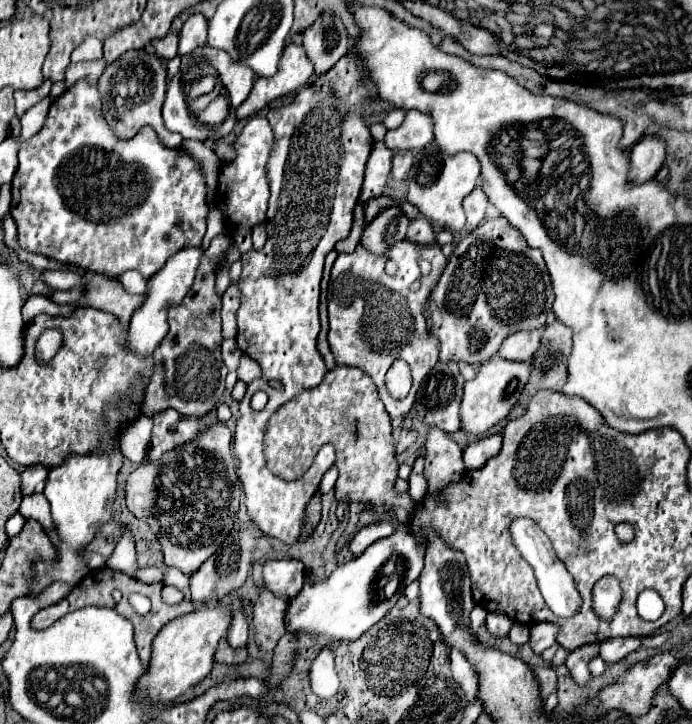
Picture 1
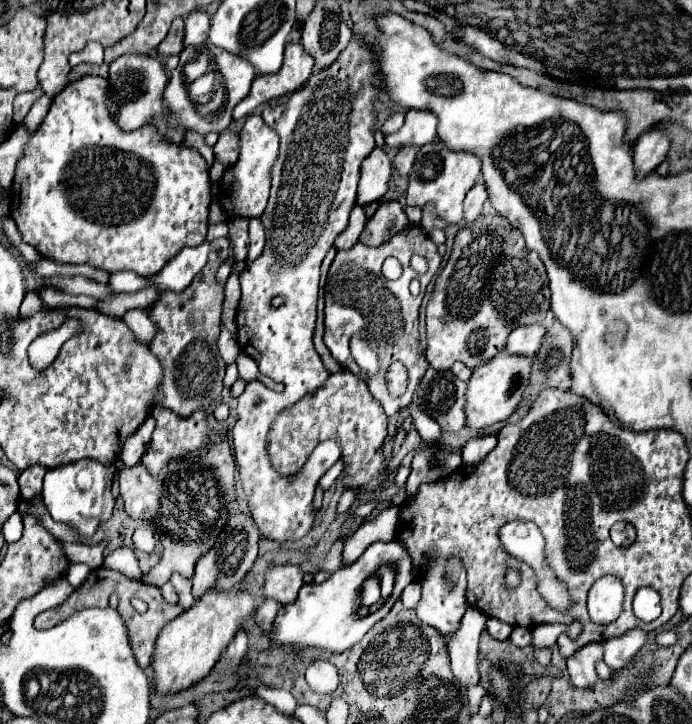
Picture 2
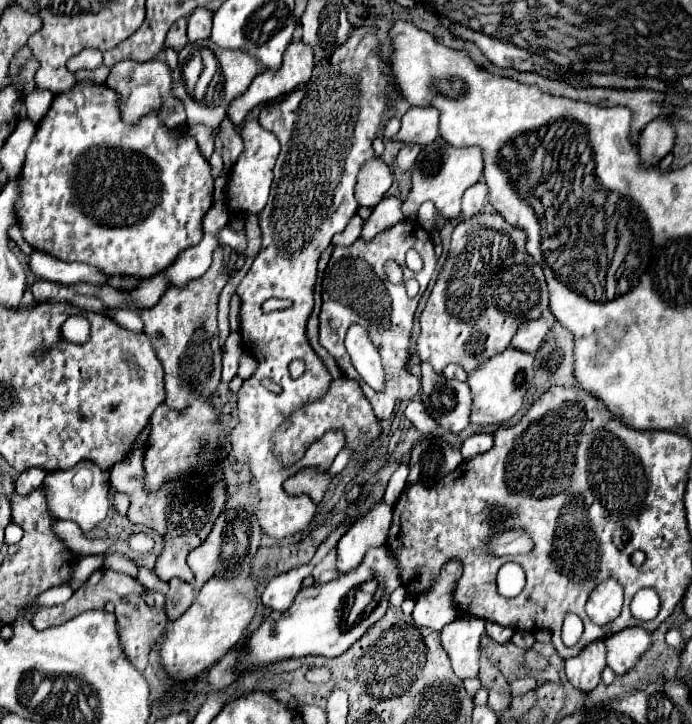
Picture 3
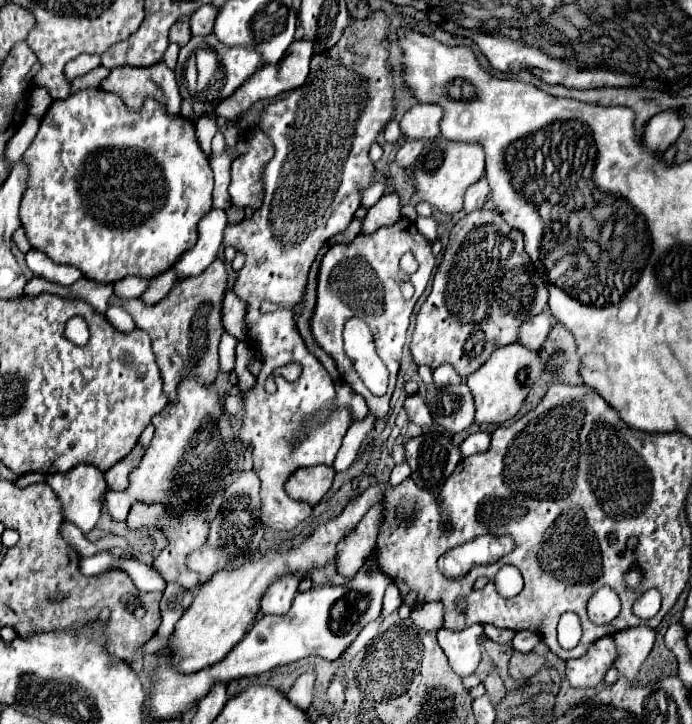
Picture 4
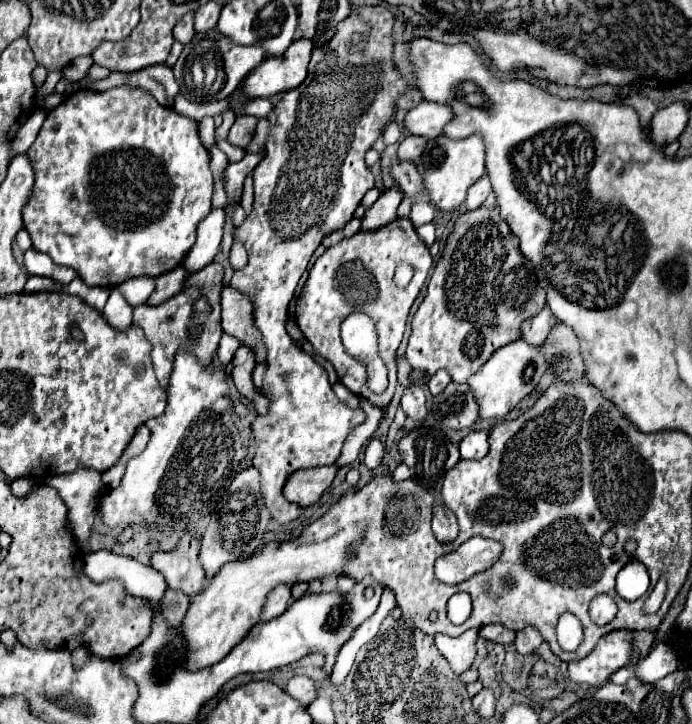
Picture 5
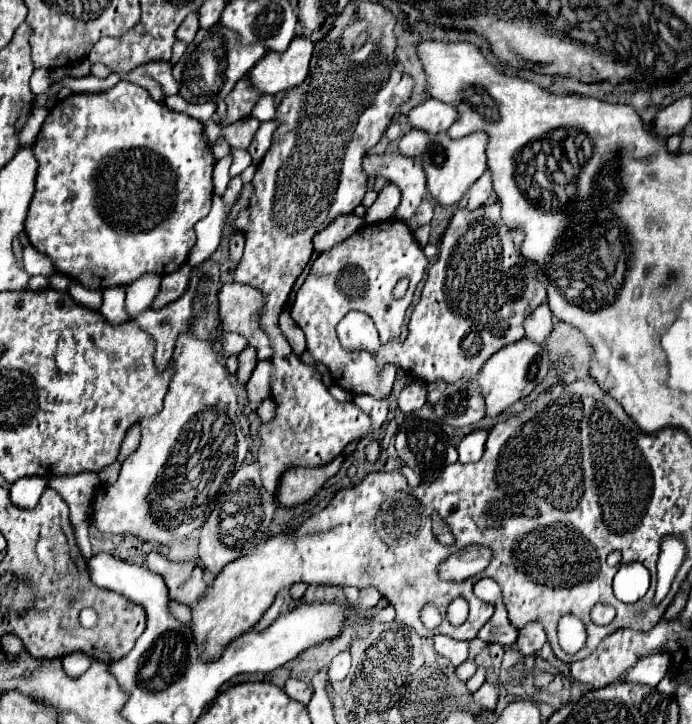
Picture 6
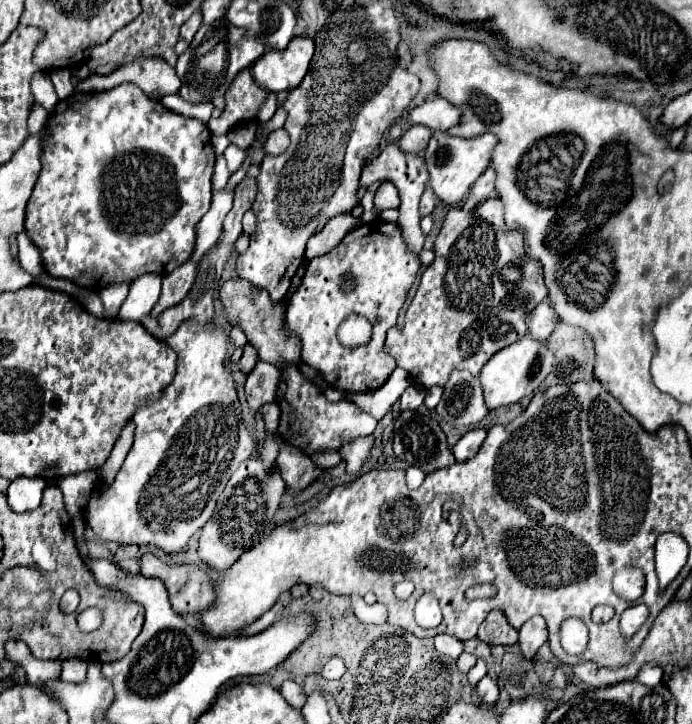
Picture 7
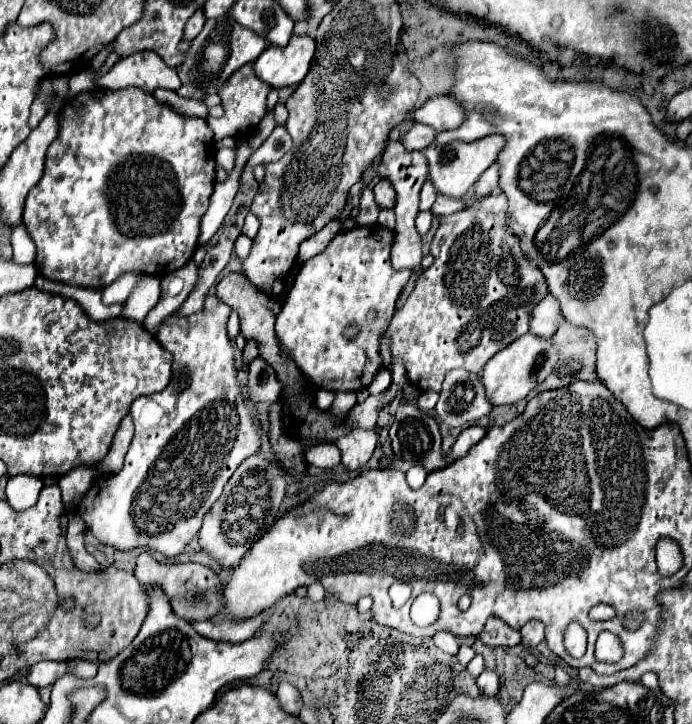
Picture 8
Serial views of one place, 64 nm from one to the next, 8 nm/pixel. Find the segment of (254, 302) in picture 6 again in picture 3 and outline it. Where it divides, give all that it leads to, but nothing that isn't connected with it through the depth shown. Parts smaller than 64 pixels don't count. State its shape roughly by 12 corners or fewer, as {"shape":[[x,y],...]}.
{"shape":[[230,298],[230,330],[240,332],[240,298]]}

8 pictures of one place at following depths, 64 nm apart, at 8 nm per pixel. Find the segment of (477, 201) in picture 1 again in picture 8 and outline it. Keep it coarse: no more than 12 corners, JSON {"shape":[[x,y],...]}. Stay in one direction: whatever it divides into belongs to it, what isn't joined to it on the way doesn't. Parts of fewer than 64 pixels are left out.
{"shape":[[494,162],[474,184],[476,196],[498,190],[500,164]]}

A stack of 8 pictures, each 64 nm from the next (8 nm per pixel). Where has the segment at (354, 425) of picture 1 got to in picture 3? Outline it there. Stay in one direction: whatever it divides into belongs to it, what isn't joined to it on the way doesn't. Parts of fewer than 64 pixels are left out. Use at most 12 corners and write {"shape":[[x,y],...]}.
{"shape":[[344,376],[294,412],[272,450],[294,464],[340,428],[354,452],[380,436],[360,386]]}

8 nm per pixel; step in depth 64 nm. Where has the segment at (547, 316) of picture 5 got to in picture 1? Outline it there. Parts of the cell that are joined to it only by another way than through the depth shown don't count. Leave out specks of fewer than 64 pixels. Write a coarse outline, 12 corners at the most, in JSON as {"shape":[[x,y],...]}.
{"shape":[[542,328],[514,332],[498,356],[530,360],[540,346]]}

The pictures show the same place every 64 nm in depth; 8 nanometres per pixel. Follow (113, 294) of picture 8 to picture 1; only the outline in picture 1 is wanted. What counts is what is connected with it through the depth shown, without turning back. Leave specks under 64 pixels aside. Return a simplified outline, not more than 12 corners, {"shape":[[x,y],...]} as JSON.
{"shape":[[182,248],[148,280],[130,318],[128,346],[154,352],[166,336],[166,308],[180,304],[202,248]]}

